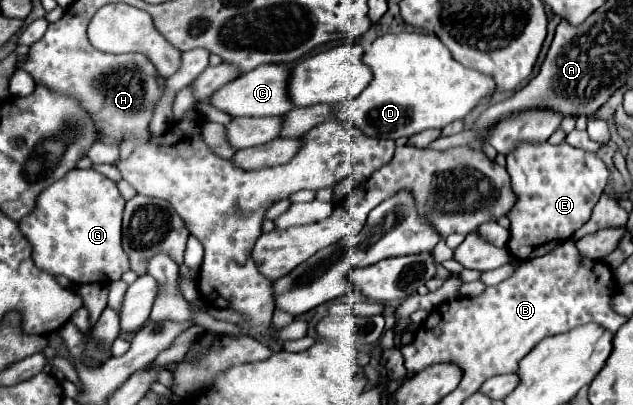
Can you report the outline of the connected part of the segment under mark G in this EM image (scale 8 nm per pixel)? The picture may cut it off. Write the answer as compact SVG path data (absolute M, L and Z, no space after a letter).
M72 169L68 175L46 187L30 215L18 227L32 245L32 259L38 269L64 275L72 283L112 283L130 269L122 249L124 199L114 181L94 169Z

